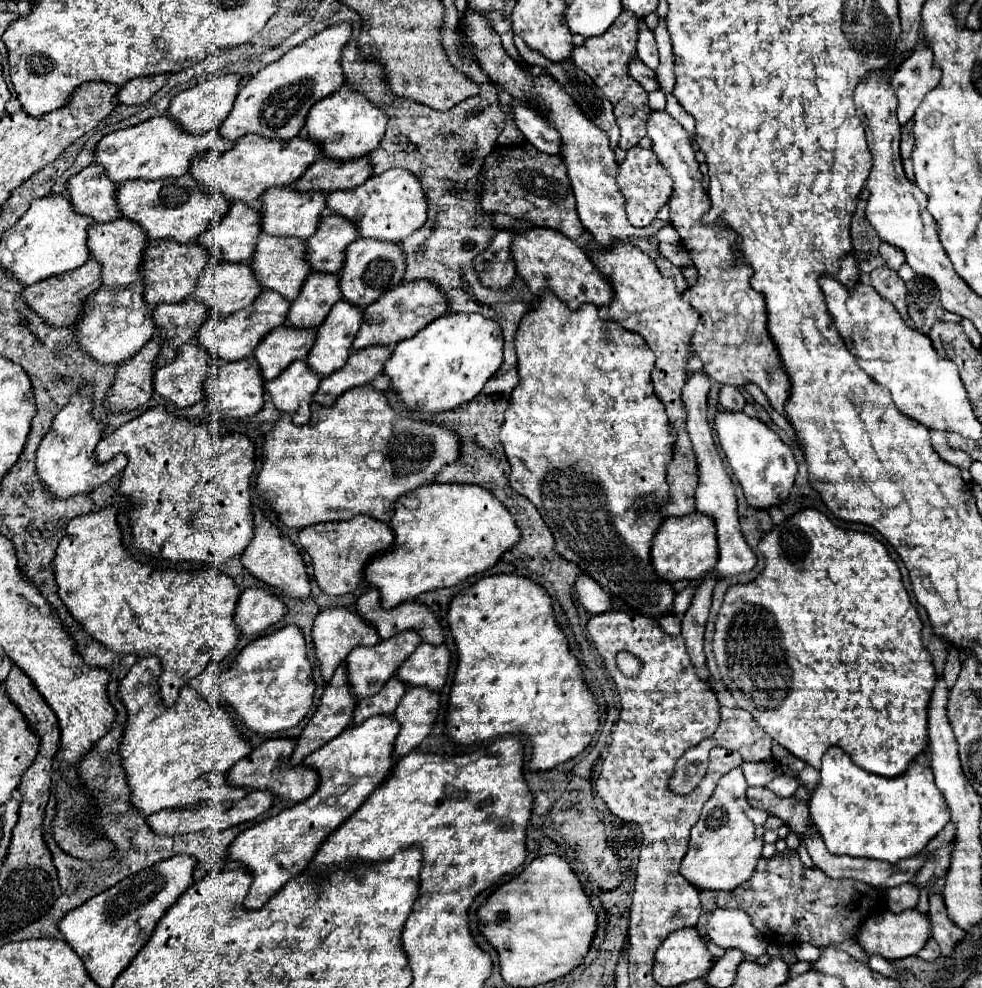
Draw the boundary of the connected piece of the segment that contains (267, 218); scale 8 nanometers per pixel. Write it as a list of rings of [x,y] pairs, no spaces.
[[[288,184],[286,188],[270,188],[264,192],[262,200],[262,230],[272,236],[296,236],[308,240],[326,212],[326,192],[294,192],[294,184]]]

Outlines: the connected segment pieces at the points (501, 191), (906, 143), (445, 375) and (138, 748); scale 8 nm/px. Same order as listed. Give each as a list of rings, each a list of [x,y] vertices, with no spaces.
[[[532,144],[496,146],[484,160],[484,194],[482,208],[486,212],[500,212],[512,218],[536,222],[542,228],[560,230],[570,240],[578,240],[584,228],[574,208],[574,194],[570,192],[570,178],[566,176],[566,164],[560,156],[548,156],[538,152]]]
[[[910,120],[906,126],[902,126],[902,144],[900,144],[900,154],[902,154],[902,164],[904,164],[904,172],[906,178],[914,180],[914,170],[912,170],[912,162],[910,162],[910,154],[914,150],[914,132],[912,132],[914,122]]]
[[[446,314],[432,320],[416,336],[396,344],[392,358],[384,364],[384,374],[390,376],[398,398],[406,408],[420,408],[422,412],[444,412],[474,400],[484,384],[496,374],[502,364],[502,330],[496,320],[482,314]]]
[[[154,656],[140,658],[128,676],[120,682],[120,698],[128,710],[128,726],[122,736],[122,766],[128,772],[128,784],[132,790],[132,806],[138,808],[144,816],[150,816],[154,812],[160,812],[164,808],[178,808],[196,804],[202,800],[236,800],[244,798],[248,794],[248,788],[222,784],[222,790],[206,790],[206,780],[200,780],[208,772],[222,772],[222,782],[228,774],[228,770],[250,754],[252,746],[244,736],[238,732],[236,722],[230,718],[226,708],[220,704],[214,704],[210,700],[204,700],[192,686],[186,684],[186,688],[180,690],[180,698],[174,706],[164,706],[160,698],[160,686],[158,676],[162,674],[162,666]]]

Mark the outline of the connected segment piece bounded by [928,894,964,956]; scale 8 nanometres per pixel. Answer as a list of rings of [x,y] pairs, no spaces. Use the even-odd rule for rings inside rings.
[[[938,894],[930,896],[928,918],[932,922],[932,938],[938,942],[942,954],[950,956],[950,952],[954,950],[954,944],[958,944],[958,940],[962,940],[964,932],[948,918],[942,896],[938,896]]]

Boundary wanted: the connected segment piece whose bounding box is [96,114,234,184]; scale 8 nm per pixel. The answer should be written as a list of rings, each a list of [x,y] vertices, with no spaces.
[[[168,114],[154,116],[146,122],[140,122],[136,126],[116,130],[108,136],[104,136],[96,148],[96,162],[106,168],[106,174],[116,184],[122,184],[126,180],[158,180],[158,178],[174,178],[190,172],[192,160],[210,150],[230,150],[234,142],[226,140],[220,132],[220,126],[214,126],[214,130],[206,130],[204,134],[190,134],[182,130]]]

